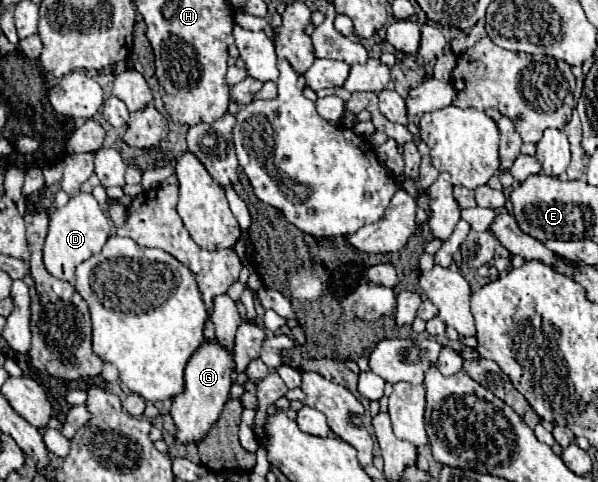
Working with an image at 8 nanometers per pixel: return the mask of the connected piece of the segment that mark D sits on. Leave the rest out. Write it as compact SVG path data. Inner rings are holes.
M78 194L68 200L66 206L52 210L50 230L44 244L44 264L46 270L60 278L74 282L74 270L78 264L100 252L110 236L110 220L102 212L98 200L92 194Z

